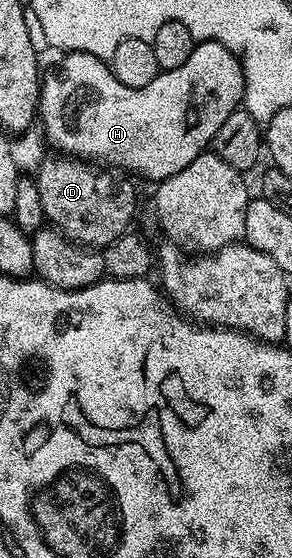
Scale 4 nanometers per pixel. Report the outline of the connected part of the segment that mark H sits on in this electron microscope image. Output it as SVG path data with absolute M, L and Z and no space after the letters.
M196 42L185 65L159 71L143 87L121 85L110 66L96 55L84 51L68 51L62 58L48 75L46 72L42 76L39 85L37 119L43 122L41 135L46 146L56 147L59 150L56 152L79 161L96 159L99 162L96 164L132 176L144 175L147 179L162 181L173 177L173 173L181 173L181 169L185 169L189 161L204 154L214 144L217 129L221 129L225 117L240 110L243 102L243 66L239 64L238 57L220 43Z

